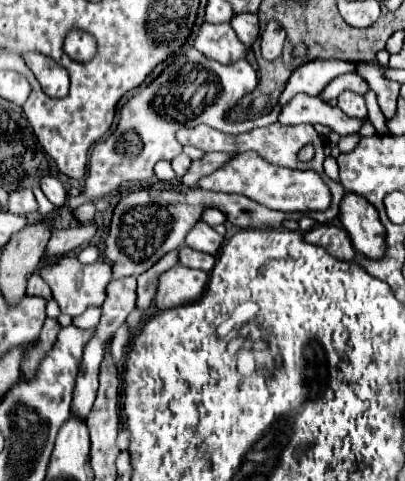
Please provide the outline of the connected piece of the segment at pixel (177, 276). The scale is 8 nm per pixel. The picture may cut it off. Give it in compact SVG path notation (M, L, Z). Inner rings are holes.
M174 265L162 273L156 289L156 307L160 311L194 303L202 297L208 283L208 273L190 269L184 265Z

